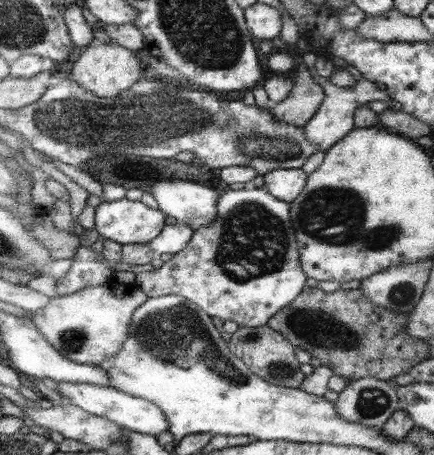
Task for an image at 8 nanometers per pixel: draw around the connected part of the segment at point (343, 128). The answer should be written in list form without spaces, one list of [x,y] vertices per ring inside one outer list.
[[[305,48],[303,56],[301,56],[302,63],[308,66],[308,70],[312,73],[316,83],[321,85],[325,91],[325,97],[318,108],[318,111],[311,117],[311,119],[304,125],[304,134],[310,142],[314,142],[318,146],[318,151],[325,152],[332,145],[339,143],[344,136],[347,135],[351,129],[355,128],[355,112],[357,108],[363,107],[370,103],[370,101],[389,101],[390,109],[392,110],[402,110],[402,105],[394,103],[392,104],[392,99],[389,97],[388,91],[380,91],[376,86],[376,83],[369,81],[364,76],[362,79],[358,79],[357,83],[353,87],[339,87],[332,82],[330,82],[330,77],[319,76],[316,72],[315,62],[318,55]]]

